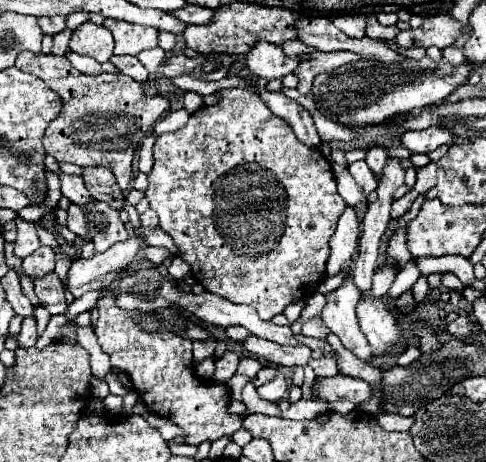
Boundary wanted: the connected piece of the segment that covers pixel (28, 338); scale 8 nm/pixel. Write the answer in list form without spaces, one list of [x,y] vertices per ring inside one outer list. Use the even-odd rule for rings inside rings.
[[[23,319],[23,327],[21,327],[21,333],[19,333],[17,341],[19,341],[21,349],[27,349],[27,347],[35,345],[37,329],[35,329],[35,321],[33,319]]]

